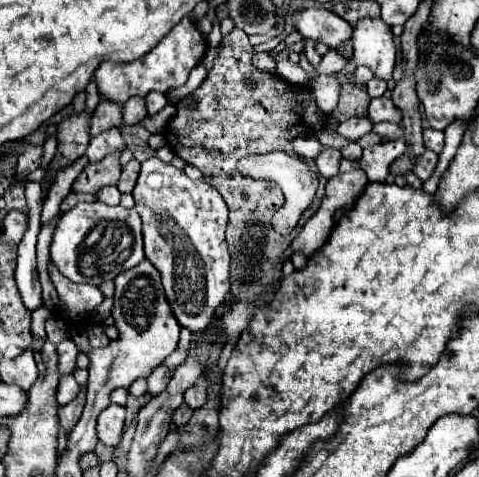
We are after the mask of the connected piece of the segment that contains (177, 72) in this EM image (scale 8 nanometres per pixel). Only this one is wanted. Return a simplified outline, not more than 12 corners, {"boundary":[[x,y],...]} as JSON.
{"boundary":[[186,17],[138,61],[102,63],[98,93],[124,105],[182,87],[208,49]]}

